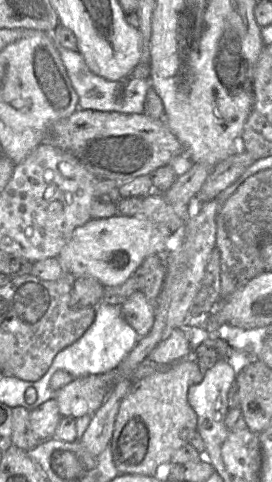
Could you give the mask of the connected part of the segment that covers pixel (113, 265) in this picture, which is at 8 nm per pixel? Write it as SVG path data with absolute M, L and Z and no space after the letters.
M115 215L109 218L90 219L77 227L70 241L61 249L57 259L64 272L75 278L91 276L105 287L118 286L135 275L144 259L152 254L165 254L172 241L149 220Z

